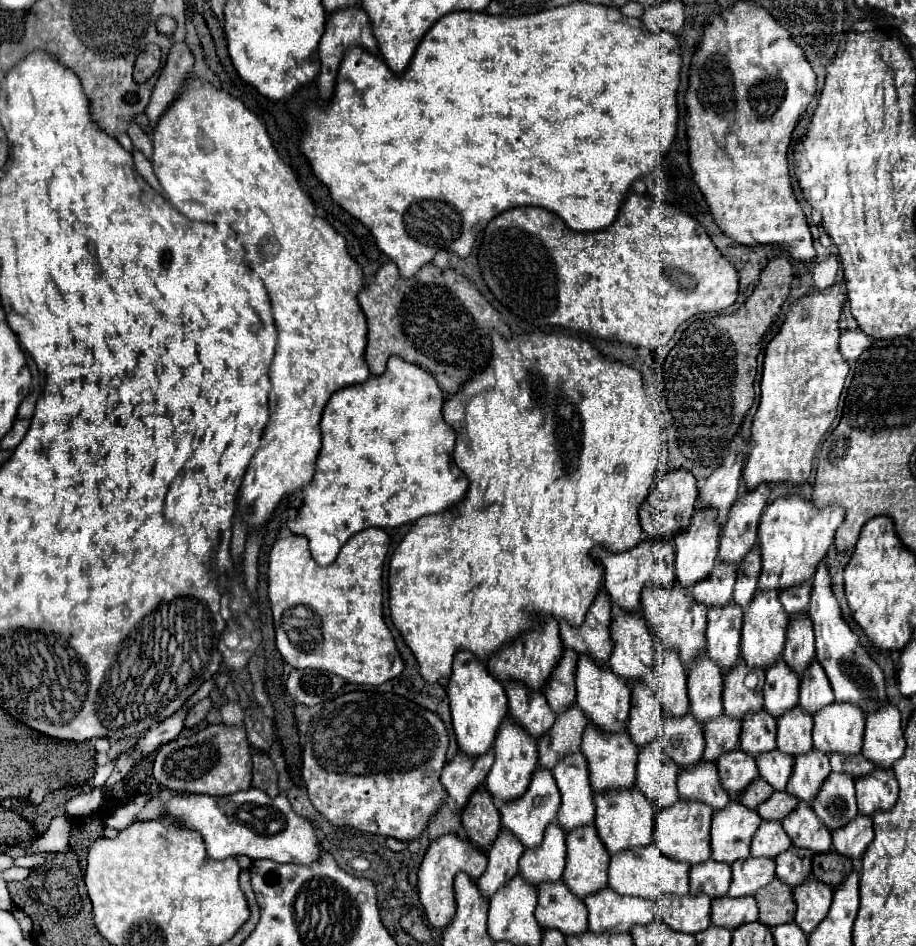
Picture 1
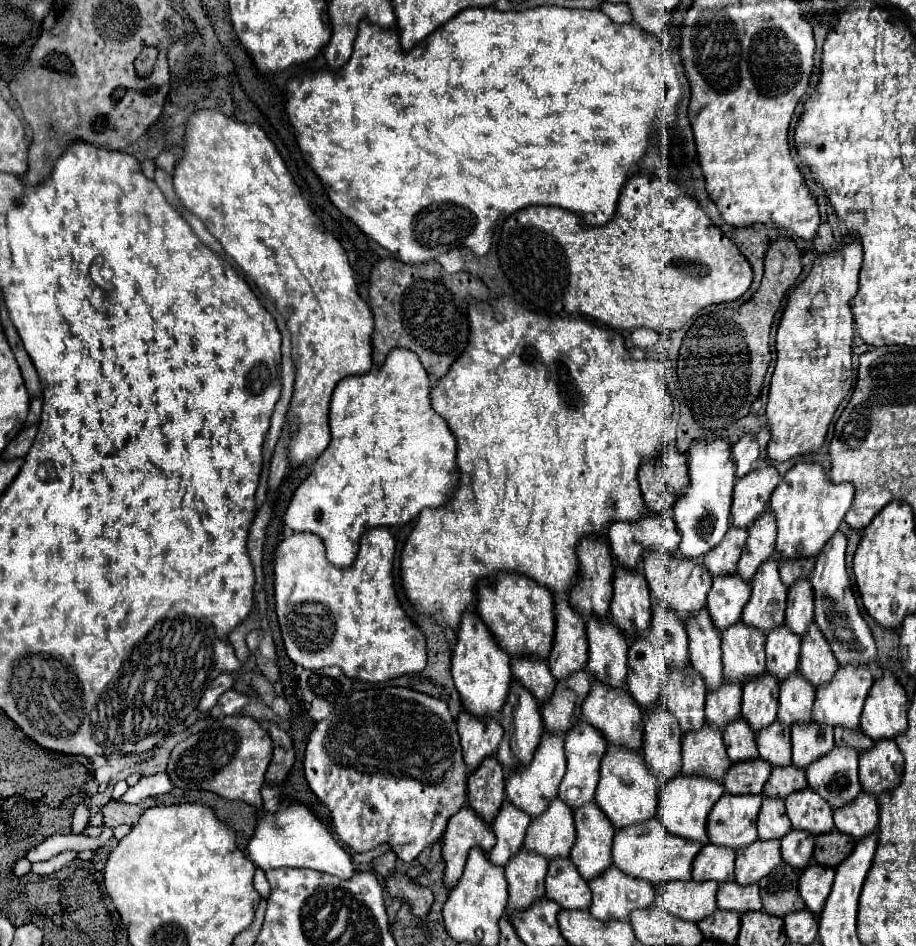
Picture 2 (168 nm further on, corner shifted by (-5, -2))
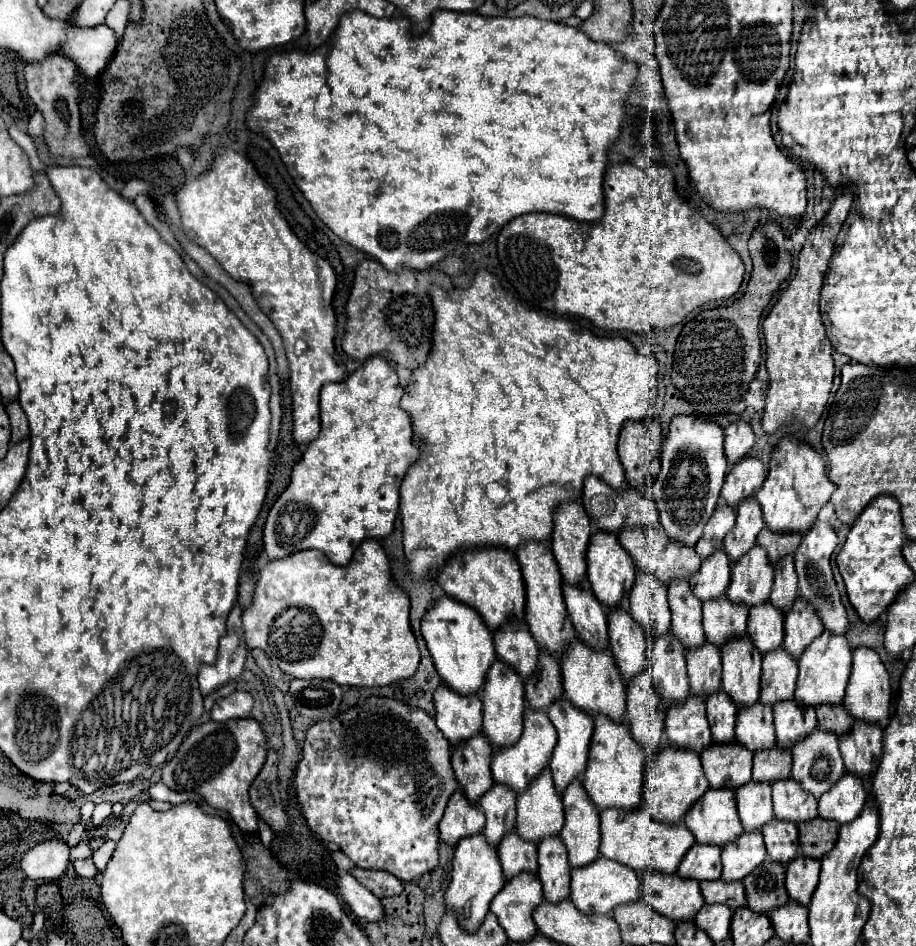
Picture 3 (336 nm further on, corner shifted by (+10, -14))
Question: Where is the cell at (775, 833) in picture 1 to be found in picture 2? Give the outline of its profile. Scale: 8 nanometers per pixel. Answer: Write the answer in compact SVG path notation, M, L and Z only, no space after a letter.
M763 796L763 804L759 810L759 820L757 820L757 830L759 830L759 840L773 840L773 838L779 840L791 830L791 822L787 820L783 800Z

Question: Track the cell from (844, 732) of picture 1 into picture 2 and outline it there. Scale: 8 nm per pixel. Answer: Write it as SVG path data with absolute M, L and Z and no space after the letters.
M839 666L837 674L833 676L833 680L829 680L827 684L821 684L817 688L817 696L815 696L815 704L813 704L813 720L817 722L827 722L831 726L845 726L845 728L857 728L859 726L859 718L861 718L861 710L863 710L863 702L869 694L869 688L873 684L873 674L863 666Z

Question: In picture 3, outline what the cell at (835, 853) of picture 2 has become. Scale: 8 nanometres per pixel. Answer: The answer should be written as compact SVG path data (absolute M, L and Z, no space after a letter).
M814 820L812 824L800 824L800 848L802 856L822 860L838 840L836 824L824 824L824 820Z

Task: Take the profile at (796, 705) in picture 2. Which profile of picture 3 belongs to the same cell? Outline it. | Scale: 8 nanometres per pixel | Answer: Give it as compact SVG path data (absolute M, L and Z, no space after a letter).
M784 648L770 652L768 656L762 658L760 702L774 706L778 702L792 700L796 680L798 680L798 664L784 652Z

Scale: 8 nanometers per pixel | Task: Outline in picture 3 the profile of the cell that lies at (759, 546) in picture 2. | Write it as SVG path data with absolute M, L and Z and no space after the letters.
M748 500L748 504L740 504L740 512L736 512L736 528L728 534L728 540L724 540L724 554L730 558L730 562L740 560L746 556L764 528L762 512L756 500Z

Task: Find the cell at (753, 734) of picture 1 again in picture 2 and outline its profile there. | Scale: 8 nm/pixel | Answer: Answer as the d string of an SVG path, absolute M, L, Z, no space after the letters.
M769 672L763 674L763 680L755 680L755 684L743 684L741 712L755 732L777 718L777 694L779 682Z

